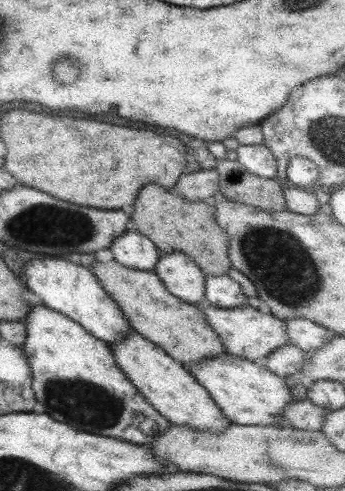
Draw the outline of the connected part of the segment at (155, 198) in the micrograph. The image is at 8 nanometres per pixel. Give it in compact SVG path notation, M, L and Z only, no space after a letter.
M148 184L138 192L130 220L134 222L134 228L142 236L146 236L160 252L184 252L186 256L194 258L203 275L220 276L226 274L230 267L230 262L226 258L228 238L222 230L216 228L212 220L213 210L211 202L210 206L206 206L204 202L188 202L180 196L172 196L160 186Z

